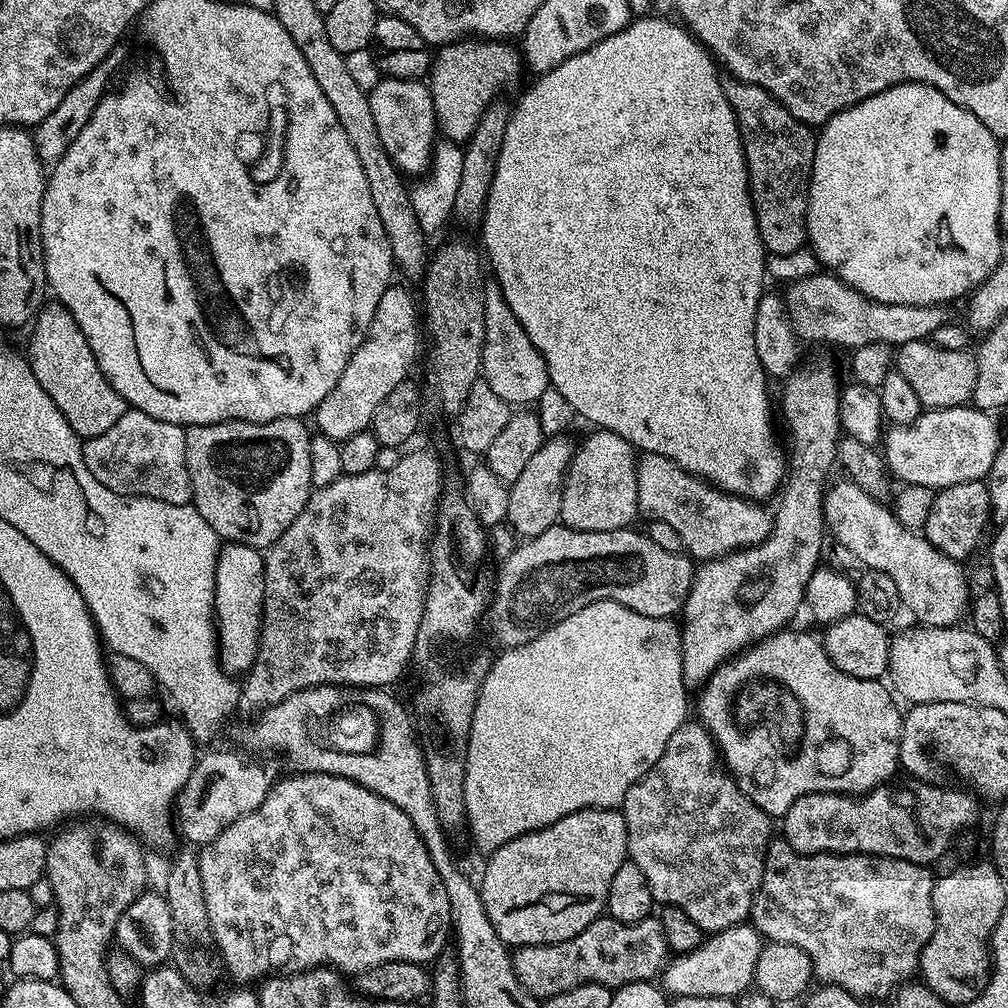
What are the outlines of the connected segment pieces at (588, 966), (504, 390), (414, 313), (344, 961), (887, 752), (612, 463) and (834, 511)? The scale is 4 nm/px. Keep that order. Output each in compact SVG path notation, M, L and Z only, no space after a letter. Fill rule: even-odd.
M604 914L566 942L525 944L517 947L511 957L520 983L533 996L547 998L579 984L604 984L615 990L630 982L655 981L670 959L670 947L659 919L627 924Z
M488 286L484 290L484 309L486 310L486 338L482 354L482 380L490 389L511 406L532 406L539 401L541 394L550 387L548 367L534 342L522 330L518 318L504 301L499 287Z
M389 286L382 298L378 298L378 310L374 310L368 335L358 350L354 350L350 362L346 362L346 370L342 370L342 378L338 378L334 390L330 390L330 394L326 394L316 408L315 431L319 435L339 442L359 432L369 431L374 410L382 406L386 394L390 394L398 382L409 379L411 372L408 371L416 360L416 347L420 340L422 344L422 332L418 327L418 300L406 289L396 287Z
M292 774L292 777L290 777L290 778L289 778L289 780L284 780L284 781L283 781L283 780L284 780L284 779L281 779L281 780L280 780L280 781L279 781L279 782L277 782L277 783L275 783L275 784L273 784L273 786L272 786L272 789L271 789L271 791L269 791L269 792L268 792L268 797L267 797L267 798L266 798L266 799L264 799L264 801L263 801L263 802L262 802L262 806L258 806L258 810L254 810L254 811L253 811L253 812L251 812L251 813L250 813L250 814L246 814L246 815L245 815L245 816L243 816L243 817L242 817L242 818L238 818L238 822L234 822L234 823L233 823L233 824L231 824L231 826L230 826L230 827L229 827L229 828L227 828L227 829L226 829L226 830L222 830L222 834L218 834L218 838L214 838L214 839L213 839L213 840L211 840L211 842L210 842L210 843L208 843L208 844L205 844L205 845L203 845L203 847L201 847L201 848L200 848L200 849L199 849L199 852L198 852L198 855L199 855L199 857L200 857L200 873L201 873L201 874L202 874L202 890L203 890L203 891L204 891L204 897L205 897L205 898L206 898L206 910L207 910L207 911L208 911L208 917L209 917L209 918L210 918L210 926L211 926L211 927L212 927L212 939L213 939L213 941L214 941L214 944L215 944L215 947L216 947L216 948L217 948L217 949L218 949L218 956L219 956L219 959L220 959L220 960L221 960L221 961L222 961L222 964L223 964L223 967L224 967L224 968L225 968L225 969L226 969L226 972L227 972L227 975L228 975L228 972L229 972L229 974L230 974L230 975L232 975L232 976L233 976L233 978L234 978L234 979L236 979L236 982L239 982L239 983L240 983L240 984L241 984L241 985L244 985L244 986L248 986L248 985L251 985L251 984L252 984L252 983L253 983L253 982L259 982L259 981L261 981L261 980L263 980L263 979L265 979L265 978L267 978L267 977L269 977L269 976L274 976L274 975L277 975L277 974L287 974L287 973L289 973L289 972L304 972L304 971L305 971L305 970L306 970L306 969L308 969L308 968L318 968L318 967L321 967L321 966L324 966L324 965L328 965L328 966L331 966L331 967L333 967L333 968L335 968L335 969L337 969L337 970L339 970L339 971L340 971L340 972L341 972L341 973L344 973L344 974L355 974L355 973L357 973L357 972L364 972L364 971L365 971L365 969L367 969L367 968L372 968L372 967L374 967L374 966L375 966L375 965L384 965L384 964L385 964L385 963L386 963L386 962L392 962L392 961L414 961L414 962L416 962L416 963L423 963L423 964L428 964L428 963L431 963L431 962L432 962L432 961L435 961L435 960L436 960L436 959L437 959L437 958L438 958L438 956L440 956L440 954L442 954L442 953L443 953L443 952L444 952L444 951L445 951L445 948L446 948L446 947L447 947L447 946L445 946L445 944L446 944L446 942L447 942L447 940L448 940L448 943L449 943L449 940L450 940L450 937L451 937L451 934L452 934L452 923L451 923L451 912L450 912L450 910L449 910L449 896L448 896L448 895L447 895L447 894L446 894L446 890L445 890L445 886L444 886L444 884L443 884L443 882L441 882L441 878L440 878L440 875L439 875L439 874L438 874L438 872L437 872L437 868L436 868L436 867L435 867L435 866L434 866L434 864L433 864L433 863L432 863L432 862L431 862L431 860L430 860L430 856L429 856L429 852L428 852L428 851L427 851L427 850L426 850L426 848L425 848L425 844L424 844L424 840L423 840L423 839L421 839L421 837L420 837L420 833L419 833L419 832L418 832L418 831L417 831L417 829L416 829L416 828L415 828L415 826L413 826L413 823L412 823L412 822L410 822L410 818L409 818L409 816L408 816L408 815L406 815L406 814L405 814L405 812L404 812L404 811L403 811L403 810L402 810L402 809L400 809L400 808L399 808L399 807L397 807L397 806L396 806L396 805L395 805L395 804L380 804L380 805L379 805L379 807L378 807L378 808L377 808L377 809L376 809L376 810L370 810L370 808L371 808L371 807L372 807L372 805L373 805L373 804L374 804L374 803L379 803L379 802L380 802L380 801L381 801L381 799L380 799L380 796L379 796L379 795L378 795L378 794L374 794L374 793L372 793L372 792L369 792L369 791L365 791L365 792L363 792L363 791L360 791L360 790L356 790L356 791L353 791L353 792L352 792L352 793L351 793L351 796L350 796L350 798L348 798L348 799L346 799L346 800L347 800L347 801L344 801L344 796L343 796L343 794L342 794L342 793L340 793L340 792L339 792L339 790L338 790L338 789L336 789L336 788L335 788L335 786L334 786L334 785L332 785L332 784L335 784L335 783L332 783L332 782L330 782L330 780L329 780L329 777L327 777L327 776L325 776L325 775L323 775L323 774ZM358 798L364 798L364 800L365 800L365 801L367 801L367 804L366 804L366 810L370 810L370 812L374 812L374 814L372 814L372 820L370 820L370 819L369 819L369 820L365 820L365 821L364 821L364 822L361 822L361 824L358 824Z
M781 630L775 632L772 636L759 640L735 658L727 660L704 683L702 691L699 693L699 695L701 694L699 723L711 732L725 769L736 781L737 786L742 790L742 794L746 794L750 798L750 802L758 805L770 818L783 818L790 810L790 806L794 806L794 802L800 796L805 796L811 792L843 792L845 794L871 792L873 788L887 785L891 781L888 779L895 772L898 772L900 763L902 712L901 709L896 709L896 704L892 701L893 693L887 687L884 689L880 680L854 678L850 674L838 670L838 666L834 666L834 662L828 657L828 651L824 649L819 635L811 636L808 632L792 631Z
M605 428L592 430L573 451L572 464L568 467L568 475L564 478L564 493L560 507L560 520L565 528L582 530L583 532L609 532L619 528L627 528L632 519L640 512L638 496L638 452L626 438L614 434Z
M840 478L836 485L829 487L824 493L824 522L829 533L836 535L836 540L852 556L857 556L865 565L865 569L881 572L894 578L894 586L898 586L900 603L909 608L917 616L921 625L929 628L954 628L965 619L970 608L968 596L968 580L964 577L961 561L942 554L919 531L904 528L898 522L895 511L875 500L849 478Z

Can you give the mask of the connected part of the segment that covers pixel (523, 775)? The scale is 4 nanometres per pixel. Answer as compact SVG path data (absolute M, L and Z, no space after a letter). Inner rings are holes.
M599 600L578 614L570 614L562 622L550 626L538 638L517 648L504 648L501 656L490 664L486 678L474 706L474 722L468 735L468 751L464 757L464 811L466 824L472 827L472 836L484 854L491 854L506 842L527 832L550 826L566 814L574 814L587 808L619 809L624 803L630 786L634 786L662 758L666 742L674 735L674 730L688 719L688 695L690 689L682 674L681 625L672 618L646 618L618 602Z

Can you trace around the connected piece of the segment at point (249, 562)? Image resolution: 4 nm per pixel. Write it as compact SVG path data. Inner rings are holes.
M225 543L216 559L214 590L214 619L218 625L218 652L223 667L233 673L240 672L236 674L246 674L254 666L260 649L260 625L264 618L264 552L248 544Z

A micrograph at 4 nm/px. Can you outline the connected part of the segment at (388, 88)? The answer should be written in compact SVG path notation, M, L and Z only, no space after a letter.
M381 78L378 86L368 93L368 101L370 114L374 114L374 126L378 126L378 138L382 138L382 146L386 146L386 154L390 154L401 173L412 175L412 178L423 177L431 169L435 140L438 140L434 102L427 83L424 80Z

